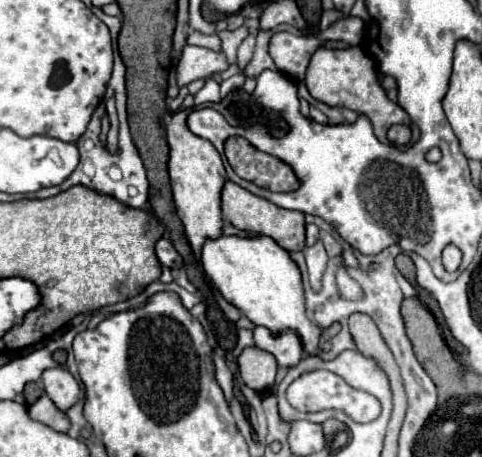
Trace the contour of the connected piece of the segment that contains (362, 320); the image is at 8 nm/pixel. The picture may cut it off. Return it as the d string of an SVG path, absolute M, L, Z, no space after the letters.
M354 313L350 317L350 333L356 343L356 349L362 355L374 357L380 363L380 367L386 371L386 375L390 379L392 393L394 393L394 411L392 411L392 419L390 419L388 429L400 431L402 421L404 421L404 413L406 413L406 393L404 393L404 385L400 379L400 371L396 367L394 355L390 353L388 345L382 341L378 327L374 325L374 321L368 315Z

